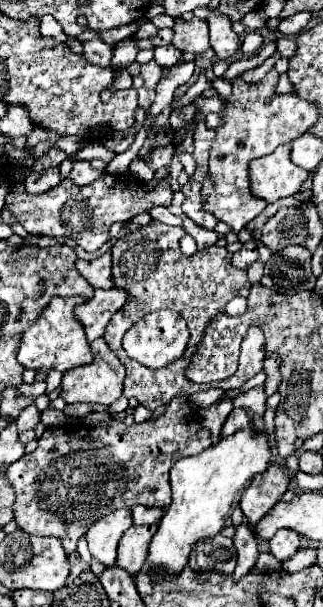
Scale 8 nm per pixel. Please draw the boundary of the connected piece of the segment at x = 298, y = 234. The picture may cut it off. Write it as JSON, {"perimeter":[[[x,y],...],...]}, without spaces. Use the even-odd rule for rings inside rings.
{"perimeter":[[[296,207],[281,208],[262,227],[262,243],[274,253],[288,245],[304,245],[306,217]]]}

